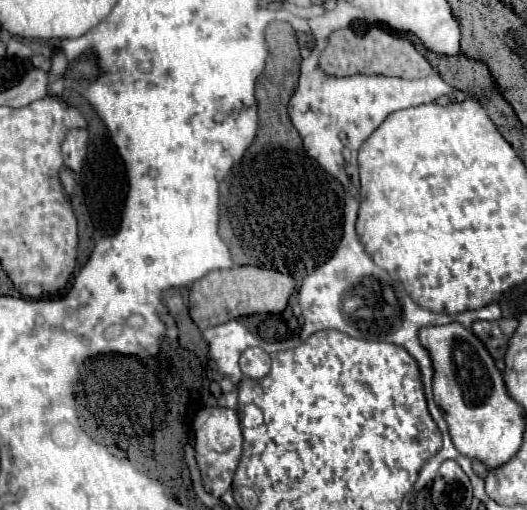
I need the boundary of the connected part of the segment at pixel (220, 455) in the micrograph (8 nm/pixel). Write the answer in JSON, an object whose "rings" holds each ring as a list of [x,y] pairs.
{"rings":[[[207,406],[193,420],[193,428],[195,428],[197,464],[203,476],[205,490],[207,492],[227,492],[231,488],[231,480],[237,470],[237,462],[241,458],[241,446],[243,446],[239,412],[233,408]]]}

